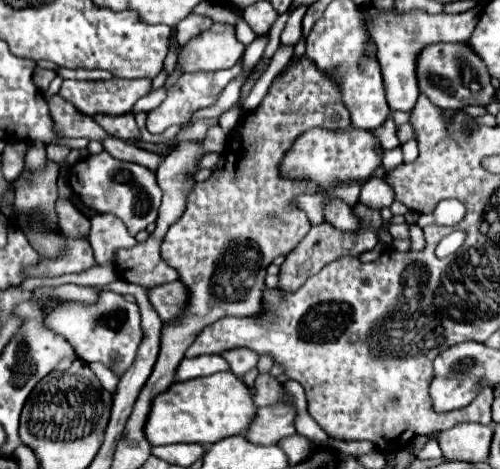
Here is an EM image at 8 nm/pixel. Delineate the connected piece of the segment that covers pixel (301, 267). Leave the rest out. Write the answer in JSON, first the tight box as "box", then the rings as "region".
{"box":[279,221,377,291],"region":[[[327,221],[313,225],[309,229],[309,233],[305,235],[305,239],[287,255],[285,263],[281,265],[281,279],[279,279],[279,287],[283,287],[285,291],[295,291],[299,289],[307,277],[315,275],[325,263],[337,259],[339,255],[359,255],[363,251],[371,251],[377,245],[377,237],[375,233],[371,233],[371,229],[363,229],[363,233],[343,233],[339,229],[335,229],[333,225],[327,225]]]}

